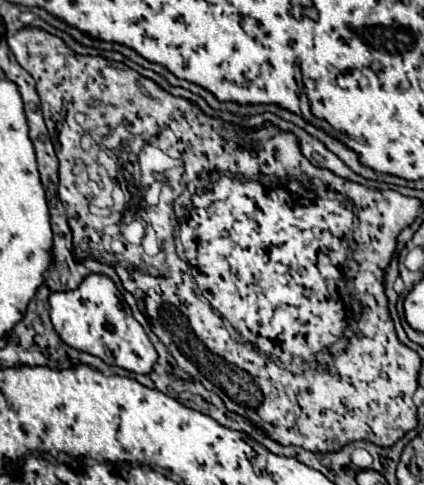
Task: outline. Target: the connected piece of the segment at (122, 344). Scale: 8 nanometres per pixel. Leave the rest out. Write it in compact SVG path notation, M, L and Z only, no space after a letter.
M90 274L80 288L72 292L54 292L50 296L50 318L58 336L80 352L94 354L110 364L136 374L150 374L158 354L144 328L134 320L130 308L122 302L118 288L108 276Z

